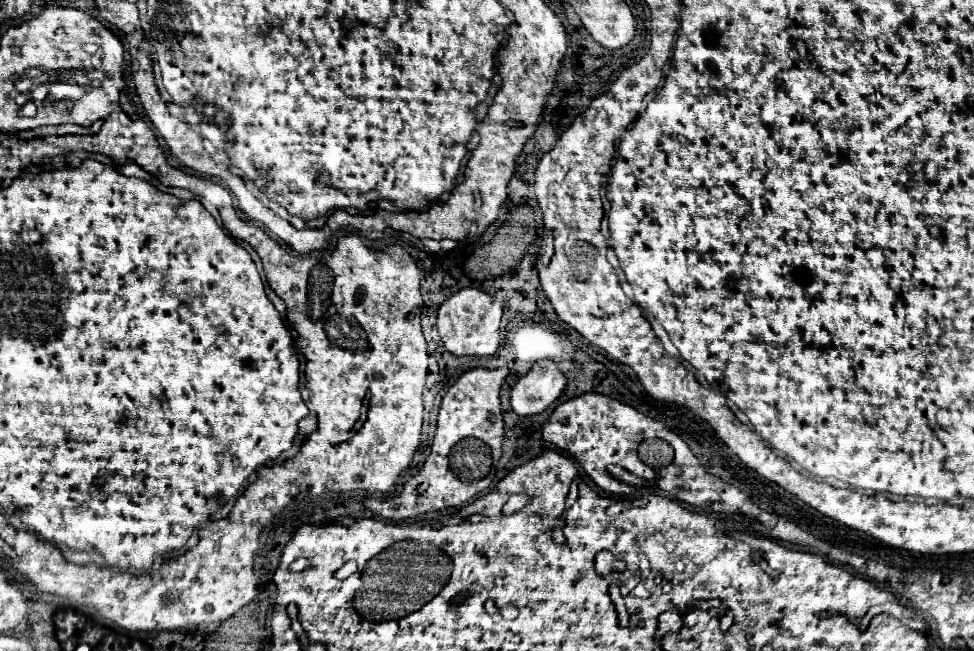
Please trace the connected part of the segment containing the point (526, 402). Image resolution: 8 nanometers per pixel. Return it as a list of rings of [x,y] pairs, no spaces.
[[[550,360],[536,362],[510,392],[510,406],[518,416],[525,417],[544,412],[564,390],[566,378]]]

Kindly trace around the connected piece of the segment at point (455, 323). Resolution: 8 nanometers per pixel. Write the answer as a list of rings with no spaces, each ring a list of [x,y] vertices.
[[[462,288],[444,300],[438,308],[438,334],[448,352],[456,356],[492,356],[500,346],[500,318],[502,304],[478,290],[478,288]]]

